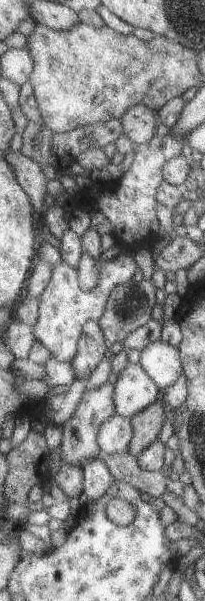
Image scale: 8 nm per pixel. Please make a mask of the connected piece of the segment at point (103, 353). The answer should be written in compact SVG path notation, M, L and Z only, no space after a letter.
M91 320L84 325L84 336L80 339L80 352L72 361L77 369L79 381L89 381L109 353L109 341L100 320Z

